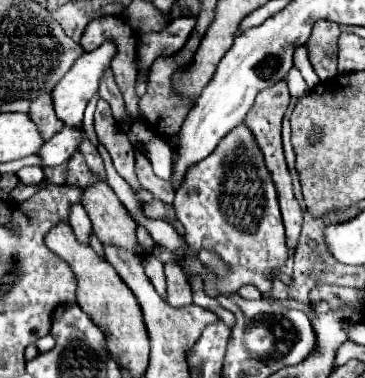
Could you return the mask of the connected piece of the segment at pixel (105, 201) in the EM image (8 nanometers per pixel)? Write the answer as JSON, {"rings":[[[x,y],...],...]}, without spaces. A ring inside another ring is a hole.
{"rings":[[[94,183],[84,187],[84,197],[84,209],[94,225],[94,233],[100,243],[132,251],[140,257],[142,263],[146,263],[146,257],[138,253],[138,225],[128,215],[126,207],[120,203],[116,193],[108,185]]]}

